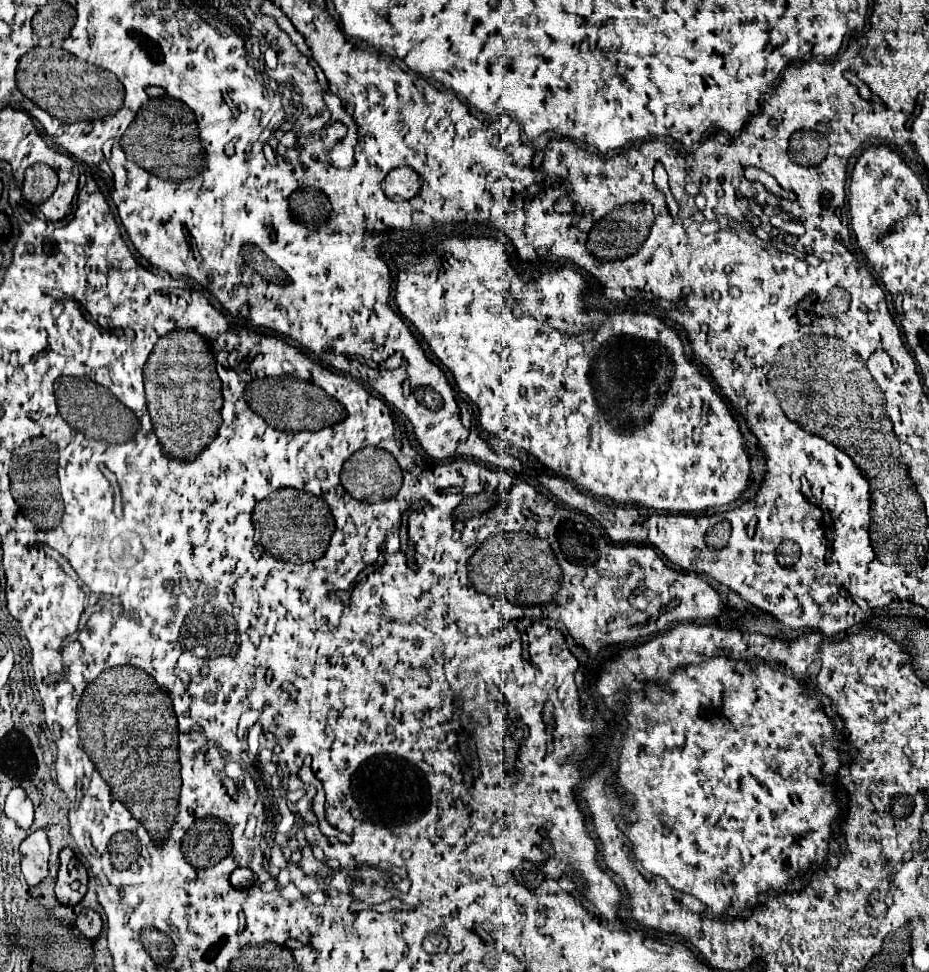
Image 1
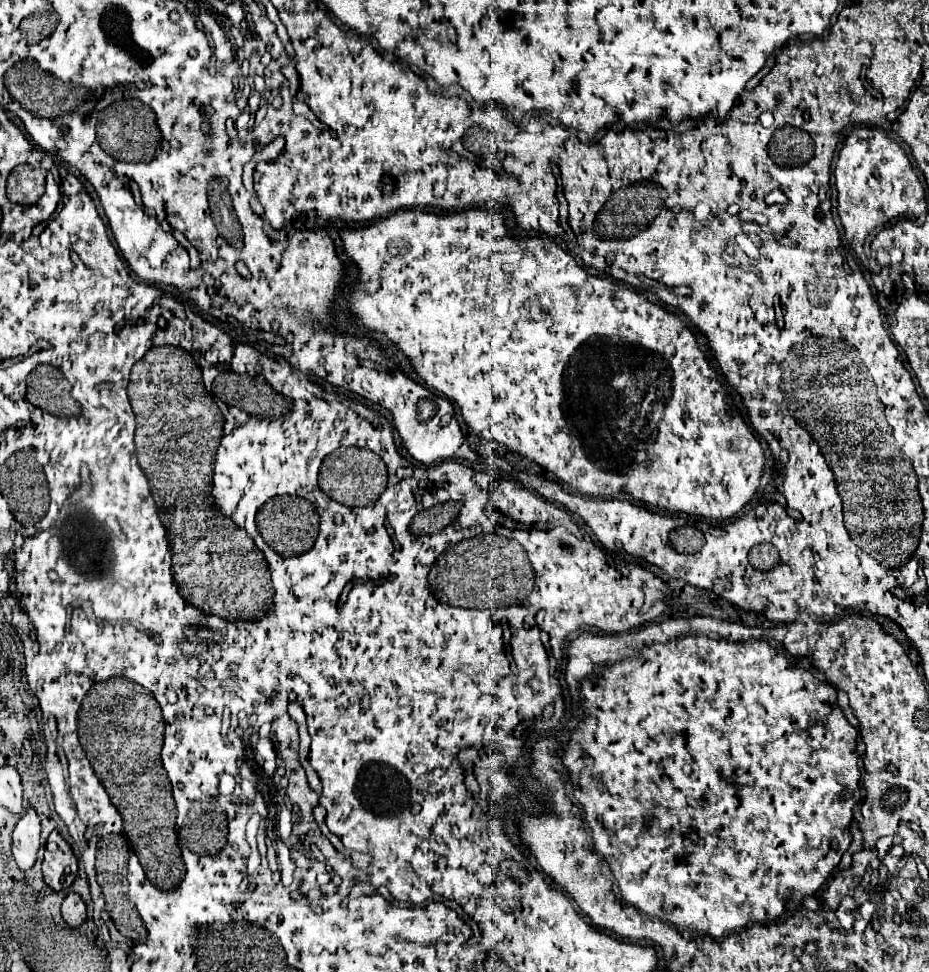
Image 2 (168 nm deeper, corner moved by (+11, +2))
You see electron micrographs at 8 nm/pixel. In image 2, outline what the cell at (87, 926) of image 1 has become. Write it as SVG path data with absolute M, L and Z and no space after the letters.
M70 892L64 898L64 902L62 902L62 918L72 928L78 928L80 924L84 924L84 920L86 920L86 904L78 894Z

